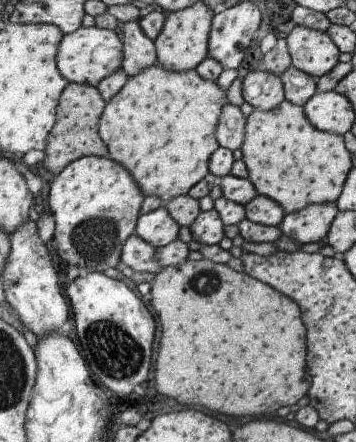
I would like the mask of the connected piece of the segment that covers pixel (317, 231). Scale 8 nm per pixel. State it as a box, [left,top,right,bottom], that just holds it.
[279,204,339,243]

